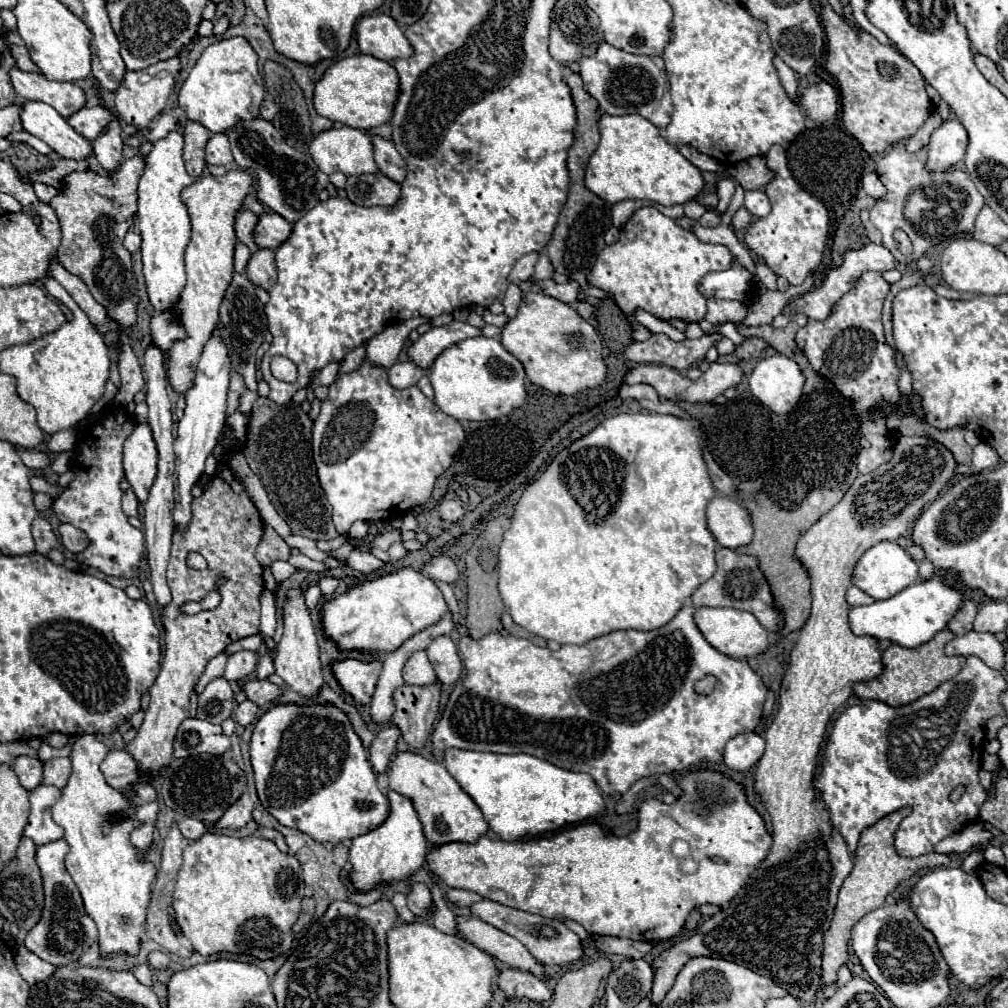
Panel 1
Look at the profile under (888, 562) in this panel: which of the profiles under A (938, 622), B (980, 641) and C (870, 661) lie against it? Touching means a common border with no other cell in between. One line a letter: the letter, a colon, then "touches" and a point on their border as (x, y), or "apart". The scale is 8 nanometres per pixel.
A: touches (898, 592)
B: apart
C: touches (865, 552)

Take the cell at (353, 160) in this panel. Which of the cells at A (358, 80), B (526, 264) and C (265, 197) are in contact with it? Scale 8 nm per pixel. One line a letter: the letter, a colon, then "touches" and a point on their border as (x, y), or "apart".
A: touches (349, 126)
B: apart
C: touches (316, 165)

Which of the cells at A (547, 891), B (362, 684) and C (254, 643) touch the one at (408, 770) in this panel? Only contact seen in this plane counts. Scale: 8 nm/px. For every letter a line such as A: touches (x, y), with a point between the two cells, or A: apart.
A: touches (461, 842)
B: apart
C: apart

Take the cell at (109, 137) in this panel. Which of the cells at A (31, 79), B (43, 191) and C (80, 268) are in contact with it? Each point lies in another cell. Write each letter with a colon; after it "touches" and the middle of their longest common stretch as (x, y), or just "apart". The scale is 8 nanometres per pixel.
A: apart
B: apart
C: touches (116, 169)

